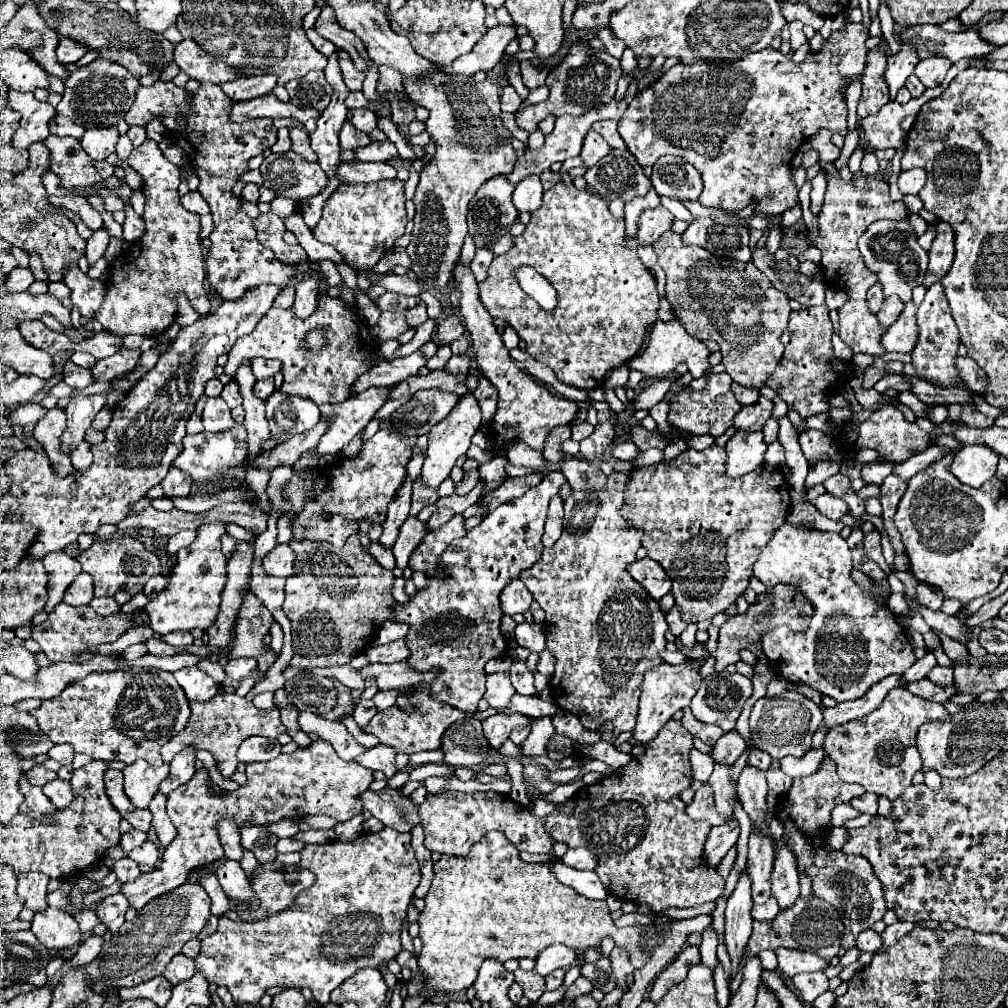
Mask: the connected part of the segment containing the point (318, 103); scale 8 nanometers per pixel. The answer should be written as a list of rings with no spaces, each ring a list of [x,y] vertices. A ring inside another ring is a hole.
[[[312,71],[300,79],[292,79],[284,87],[290,93],[290,103],[298,107],[316,107],[318,111],[324,111],[330,103],[332,87],[322,71]]]

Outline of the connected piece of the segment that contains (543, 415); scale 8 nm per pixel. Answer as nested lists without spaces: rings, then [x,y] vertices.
[[[460,259],[456,261],[456,269],[452,271],[452,281],[462,293],[460,295],[460,315],[464,317],[464,325],[470,333],[476,363],[480,371],[484,373],[484,377],[498,389],[498,413],[486,431],[488,443],[494,447],[494,451],[500,451],[500,449],[506,449],[512,441],[524,441],[528,447],[542,451],[544,439],[554,427],[570,425],[574,421],[578,413],[578,405],[574,401],[568,401],[548,391],[542,383],[536,383],[528,373],[520,371],[516,361],[510,359],[508,349],[504,347],[502,337],[492,323],[492,315],[484,309],[480,301],[478,283],[472,277],[470,267],[464,265]]]

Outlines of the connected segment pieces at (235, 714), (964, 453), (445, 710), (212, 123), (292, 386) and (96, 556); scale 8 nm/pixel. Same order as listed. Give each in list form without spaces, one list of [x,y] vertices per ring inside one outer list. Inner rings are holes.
[[[218,693],[216,697],[212,697],[208,701],[190,703],[190,709],[192,709],[192,715],[190,715],[190,721],[186,723],[186,727],[180,733],[176,733],[160,749],[165,763],[170,763],[174,756],[186,747],[194,746],[198,750],[210,751],[214,755],[214,759],[218,761],[220,773],[224,777],[230,777],[236,771],[236,765],[238,765],[236,751],[246,737],[262,735],[262,737],[268,737],[268,739],[276,739],[280,733],[286,731],[282,721],[280,721],[278,709],[266,709],[266,711],[256,709],[252,705],[252,701],[248,701],[246,697],[240,697],[240,695],[220,695]]]
[[[968,445],[956,451],[954,461],[948,467],[952,469],[954,477],[958,477],[960,483],[978,489],[980,485],[994,477],[996,463],[998,455],[992,449],[984,445]]]
[[[420,685],[420,693],[412,693],[412,707],[414,711],[404,711],[400,709],[398,705],[392,705],[390,709],[384,709],[384,711],[378,711],[370,723],[366,727],[362,727],[364,733],[372,733],[380,739],[380,743],[384,745],[390,745],[396,749],[397,754],[411,755],[413,753],[421,751],[436,750],[440,748],[442,735],[444,731],[458,719],[462,717],[474,717],[474,719],[488,719],[488,715],[496,715],[496,713],[506,713],[504,709],[500,711],[494,711],[494,709],[486,709],[484,713],[482,711],[476,711],[474,715],[470,713],[464,713],[452,705],[444,705],[442,701],[432,701],[432,697],[428,697],[428,685]]]
[[[156,81],[150,87],[136,89],[136,101],[124,115],[128,125],[148,125],[154,117],[162,119],[162,125],[170,131],[172,139],[180,139],[180,147],[188,153],[192,167],[200,179],[198,191],[212,209],[214,229],[210,233],[212,247],[206,255],[206,269],[210,287],[222,299],[240,299],[244,289],[274,283],[286,287],[296,273],[296,267],[274,261],[274,253],[256,241],[256,229],[252,219],[242,211],[242,197],[232,195],[232,187],[240,175],[248,173],[248,161],[276,143],[276,127],[272,119],[250,119],[244,123],[232,123],[232,101],[214,83],[202,83],[198,91],[188,93],[184,87],[176,87],[172,81]]]
[[[320,295],[318,307],[312,313],[312,317],[300,319],[292,309],[276,309],[272,307],[256,325],[256,329],[236,341],[232,351],[228,353],[228,363],[224,372],[230,377],[246,357],[266,357],[266,359],[278,359],[282,361],[282,373],[284,383],[280,391],[288,395],[302,395],[306,399],[312,399],[316,405],[322,403],[340,403],[348,399],[352,383],[366,373],[368,367],[368,355],[376,351],[376,343],[372,339],[370,329],[362,323],[356,311],[346,309],[346,305],[340,299],[332,299],[326,295]],[[310,329],[324,329],[324,339],[330,347],[324,347],[316,353],[308,353],[302,347],[302,341]]]
[[[122,537],[118,541],[100,541],[96,539],[94,545],[90,545],[80,557],[78,557],[82,569],[94,577],[96,597],[114,597],[118,591],[126,591],[130,595],[136,595],[142,591],[144,583],[152,577],[158,575],[160,571],[160,561],[154,553],[150,553],[140,541],[134,537]]]

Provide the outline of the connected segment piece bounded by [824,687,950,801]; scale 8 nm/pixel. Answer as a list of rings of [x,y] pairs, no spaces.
[[[896,687],[882,701],[880,709],[874,709],[856,721],[832,727],[826,735],[824,751],[836,761],[842,781],[858,783],[866,791],[894,801],[912,783],[914,773],[922,769],[920,755],[916,753],[918,727],[926,721],[944,719],[948,715],[950,713],[940,703],[916,697],[906,687]]]

